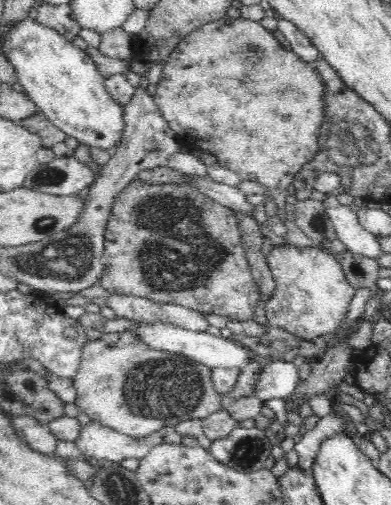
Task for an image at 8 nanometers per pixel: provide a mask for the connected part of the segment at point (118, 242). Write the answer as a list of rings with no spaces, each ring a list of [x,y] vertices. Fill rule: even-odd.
[[[133,179],[115,199],[104,237],[104,272],[99,283],[111,295],[142,297],[240,322],[254,316],[262,297],[245,257],[239,217],[193,185],[149,184]]]

